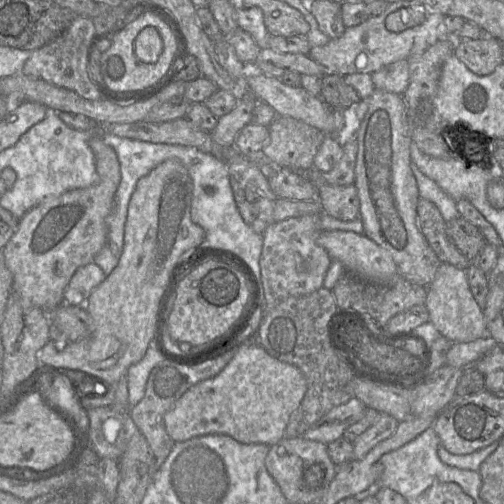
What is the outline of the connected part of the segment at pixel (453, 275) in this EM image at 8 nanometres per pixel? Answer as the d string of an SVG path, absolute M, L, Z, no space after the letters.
M441 264L434 281L427 287L425 307L429 321L442 337L452 343L468 343L488 336L488 324L483 310L471 292L466 271L449 264Z

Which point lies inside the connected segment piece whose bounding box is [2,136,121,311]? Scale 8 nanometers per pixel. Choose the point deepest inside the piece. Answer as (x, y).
(64, 232)

